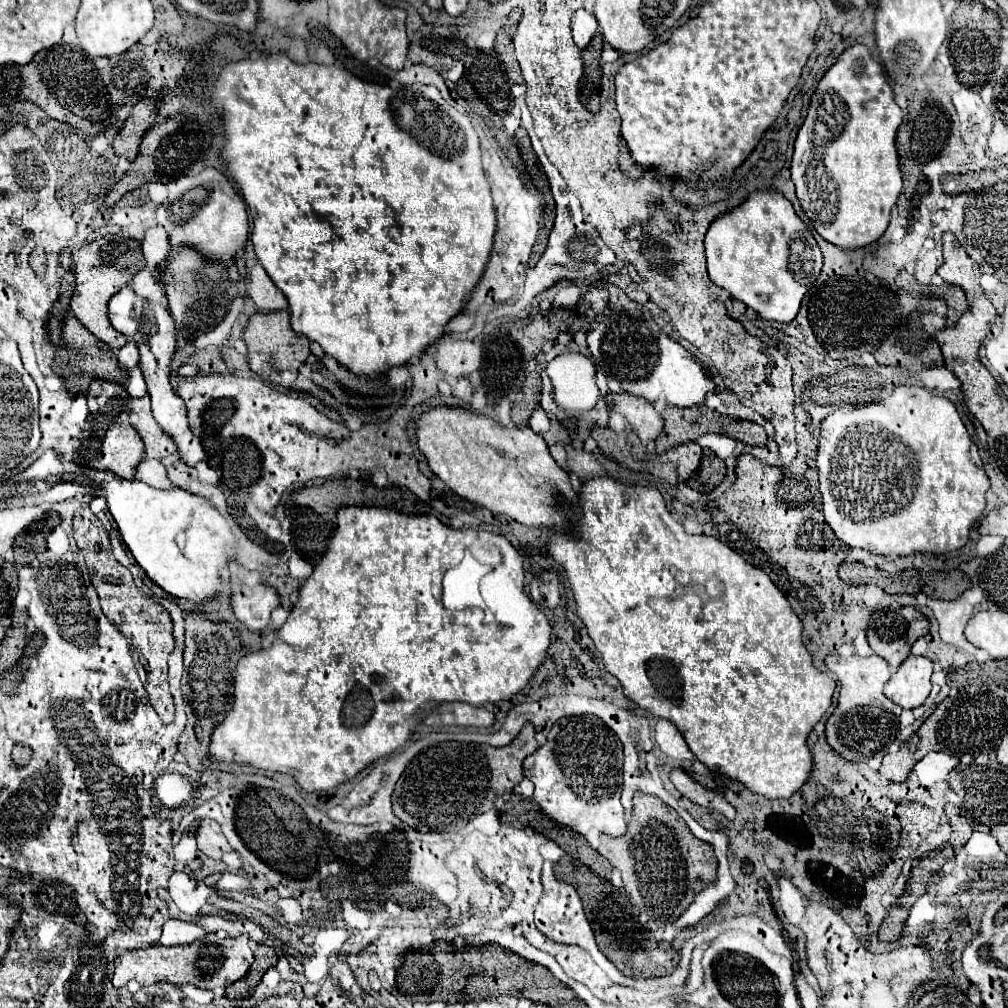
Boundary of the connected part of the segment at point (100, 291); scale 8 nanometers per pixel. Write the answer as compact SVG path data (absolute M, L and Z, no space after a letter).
M109 235L103 239L97 239L93 243L87 243L79 249L73 251L73 261L75 261L75 293L71 297L71 311L75 313L75 317L101 341L105 341L111 349L121 349L127 339L125 335L119 335L119 331L115 331L107 319L107 301L111 299L111 295L115 295L117 291L121 291L131 279L133 275L143 267L143 251L139 247L139 243L131 237L121 237L121 235Z

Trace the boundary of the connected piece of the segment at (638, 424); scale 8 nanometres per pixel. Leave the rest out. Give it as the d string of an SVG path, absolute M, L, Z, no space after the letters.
M625 391L609 393L607 397L611 401L611 407L627 417L631 429L637 431L643 443L647 443L649 439L655 439L661 433L663 419L657 413L657 409L651 403L647 403L647 399L627 395Z

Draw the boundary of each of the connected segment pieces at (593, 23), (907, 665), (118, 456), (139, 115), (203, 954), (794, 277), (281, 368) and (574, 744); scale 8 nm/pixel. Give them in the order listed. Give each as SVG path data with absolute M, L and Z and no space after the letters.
M577 9L575 15L571 17L571 29L573 29L573 41L579 47L585 47L589 43L589 39L593 37L593 33L597 31L599 23L595 19L593 13L585 11L585 9Z
M909 655L897 673L887 681L887 697L903 709L915 709L923 705L931 691L931 671L931 659Z
M93 379L87 389L87 399L89 399L89 417L85 425L87 431L83 431L81 447L75 453L75 463L83 467L93 467L93 469L109 469L121 475L123 479L135 479L137 465L145 455L145 445L137 429L129 421L131 397L125 385L119 385L107 379Z
M145 101L137 103L129 115L129 119L125 121L125 125L121 127L121 131L115 135L113 141L113 151L119 157L125 157L127 161L133 161L139 153L139 143L141 137L145 135L145 131L155 123L157 113L151 113L145 105Z
M207 933L201 939L193 941L191 945L175 945L175 947L149 945L145 949L131 949L115 959L113 985L119 987L121 983L125 985L127 981L137 981L141 985L169 981L175 985L193 983L201 989L227 987L233 981L241 979L253 963L253 953L247 941L249 941L247 933L241 933L239 937L221 937L217 933Z
M779 191L751 193L741 205L713 219L705 233L707 271L715 285L755 309L763 319L789 323L795 319L803 295L821 273L823 255L789 199Z
M287 311L251 315L249 323L243 331L243 341L247 345L249 367L273 385L291 387L297 379L299 365L305 363L305 359L309 355L309 339L305 335L295 335L295 331L291 331Z
M585 715L585 731L583 717L559 719L547 735L545 745L531 753L523 763L525 777L535 785L533 799L539 803L543 813L573 827L577 833L585 835L595 827L611 837L625 833L623 805L619 801L623 783L621 769L623 745L619 737L595 715Z

